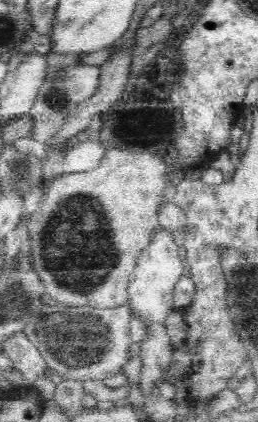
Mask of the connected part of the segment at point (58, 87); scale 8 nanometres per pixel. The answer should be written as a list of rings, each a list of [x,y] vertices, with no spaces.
[[[50,51],[45,55],[47,60],[47,71],[45,71],[45,79],[39,87],[37,97],[33,107],[28,111],[29,117],[33,121],[31,134],[28,136],[33,141],[47,143],[55,133],[59,131],[61,123],[65,121],[65,117],[69,115],[77,104],[85,99],[89,99],[99,85],[100,68],[96,65],[81,65],[76,55],[59,55]]]

